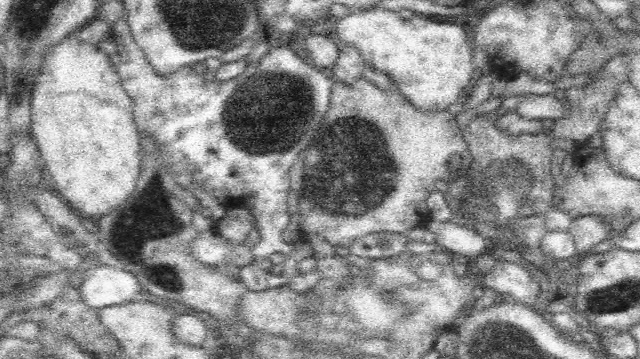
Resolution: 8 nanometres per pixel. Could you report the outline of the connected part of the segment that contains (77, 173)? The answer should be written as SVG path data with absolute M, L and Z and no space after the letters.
M79 29L45 51L31 93L31 115L33 123L29 135L35 139L41 159L45 161L45 175L55 185L53 191L59 193L73 211L97 221L121 207L125 199L133 195L135 183L143 171L139 131L133 119L133 99L123 89L119 69L111 57L105 55L97 43L79 39Z

